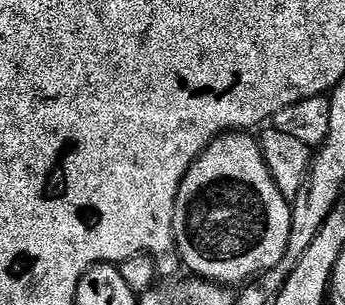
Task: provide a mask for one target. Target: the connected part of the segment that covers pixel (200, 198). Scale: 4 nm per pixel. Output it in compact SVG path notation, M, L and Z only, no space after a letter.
M249 132L220 134L193 161L179 184L173 212L173 231L178 255L184 269L193 273L190 275L218 283L225 288L240 287L258 274L265 274L275 268L275 264L283 260L287 252L287 240L291 236L292 215L290 199L279 192L265 163L260 141Z

